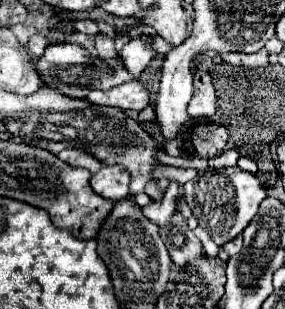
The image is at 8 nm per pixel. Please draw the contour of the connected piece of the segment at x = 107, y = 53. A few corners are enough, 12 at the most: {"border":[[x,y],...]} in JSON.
{"border":[[109,35],[95,37],[95,49],[101,59],[115,59],[119,53]]}

